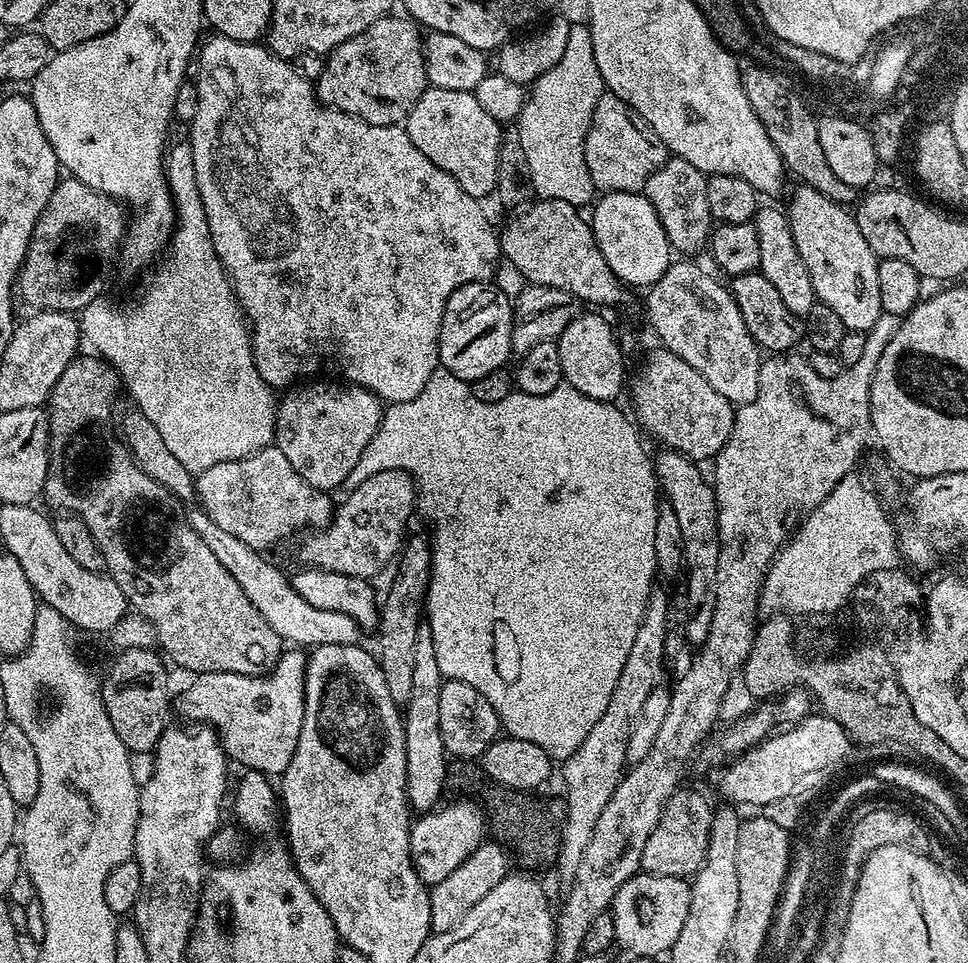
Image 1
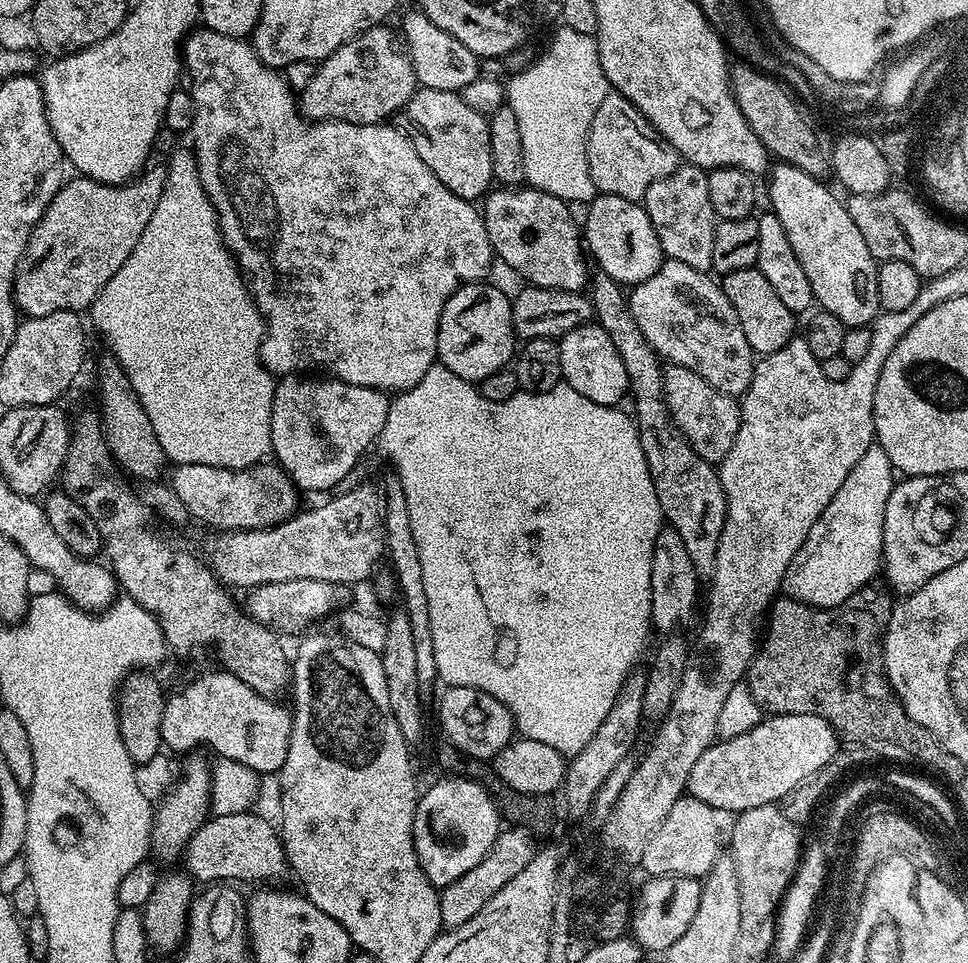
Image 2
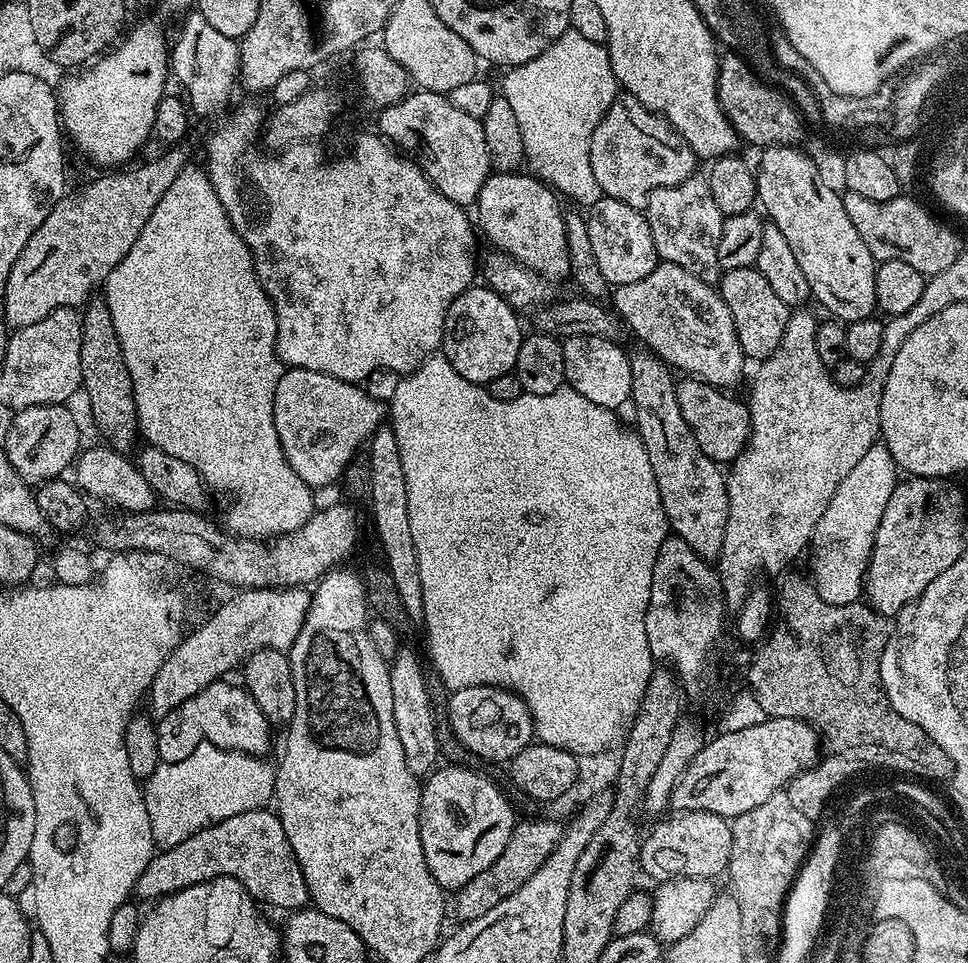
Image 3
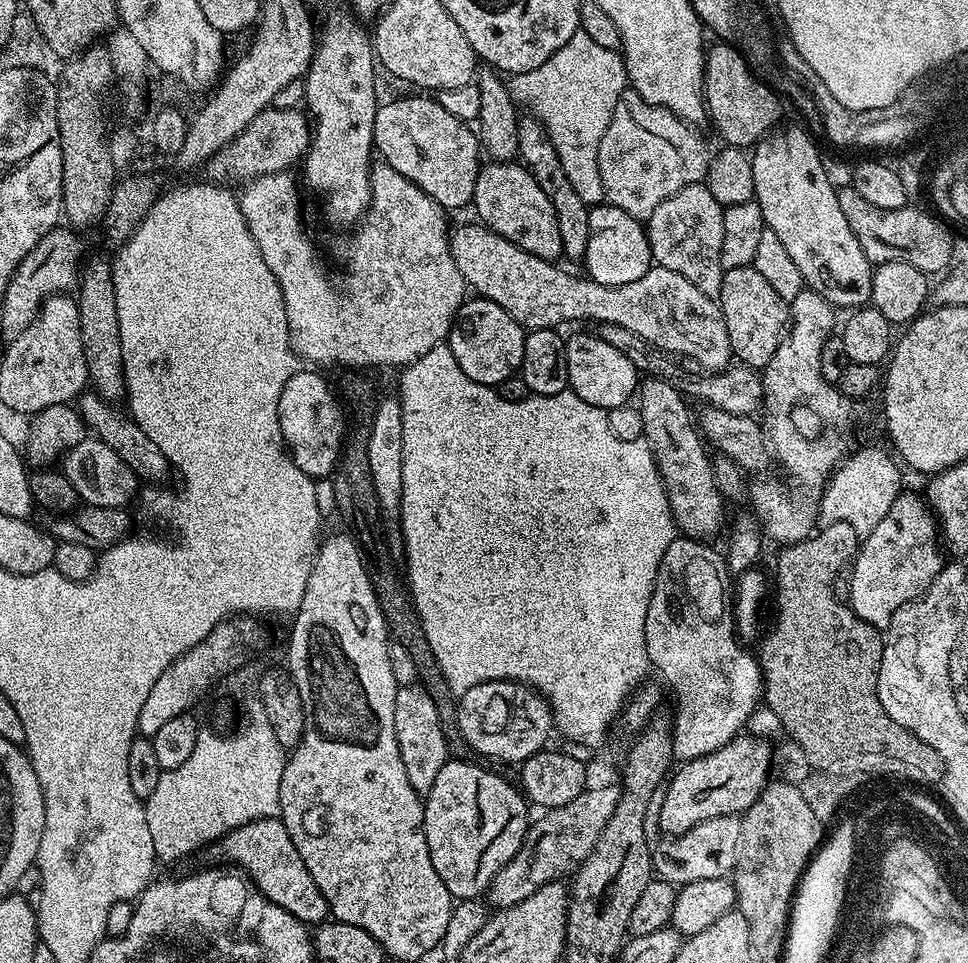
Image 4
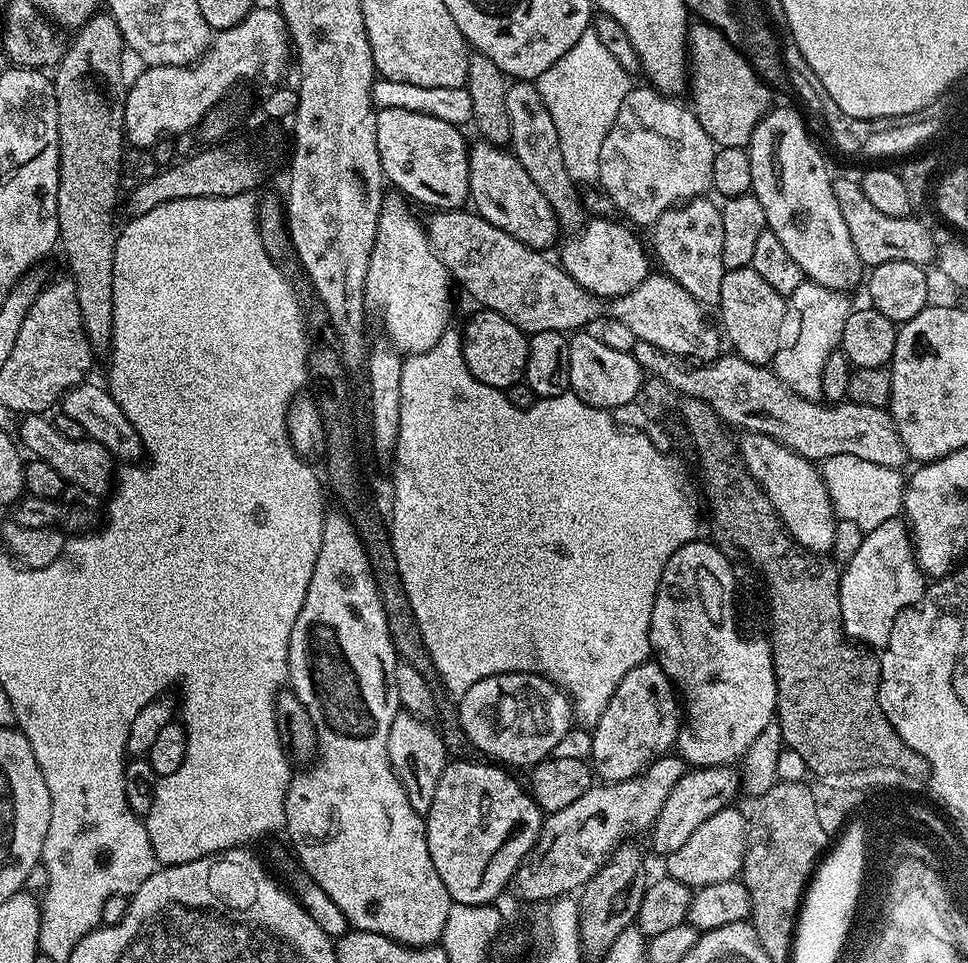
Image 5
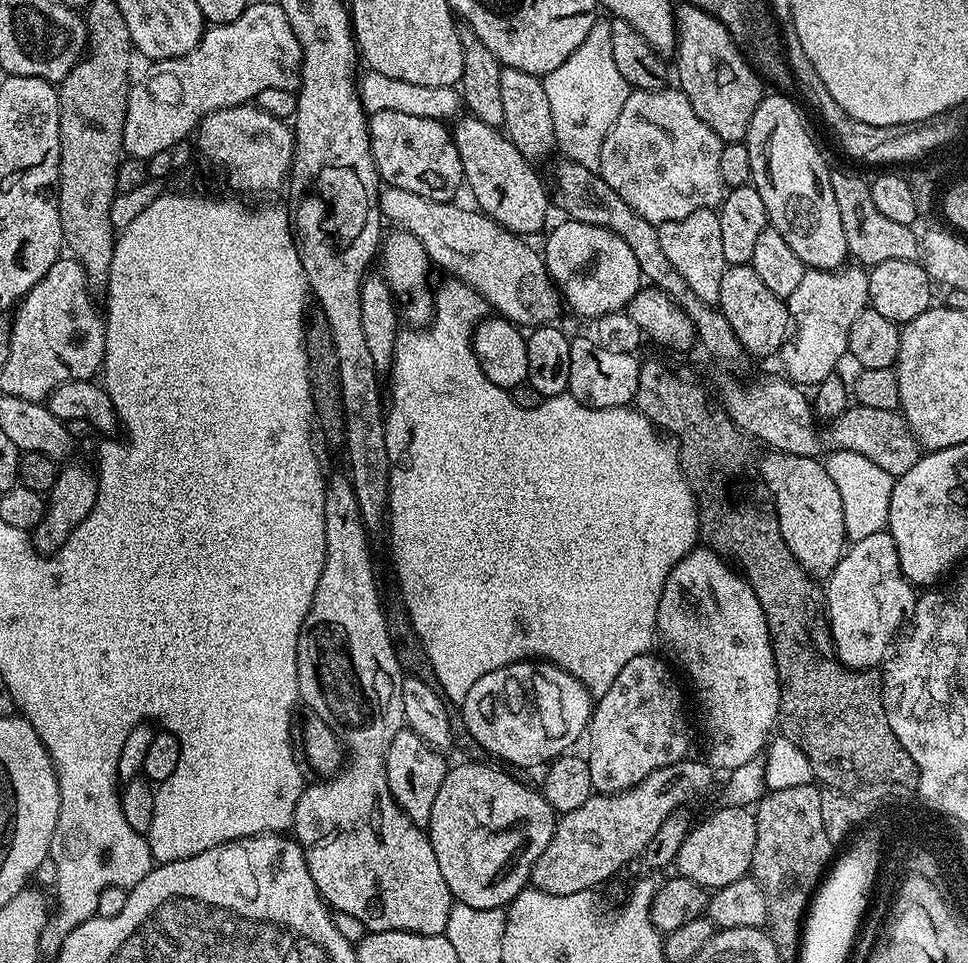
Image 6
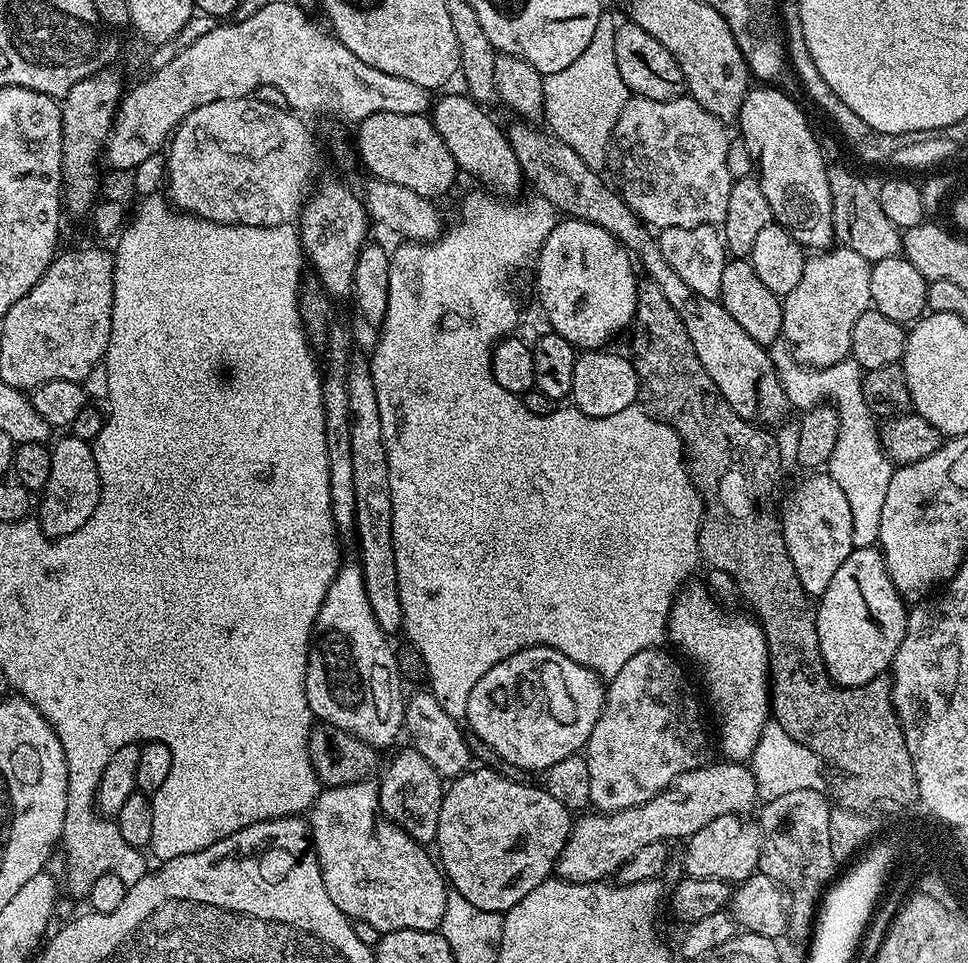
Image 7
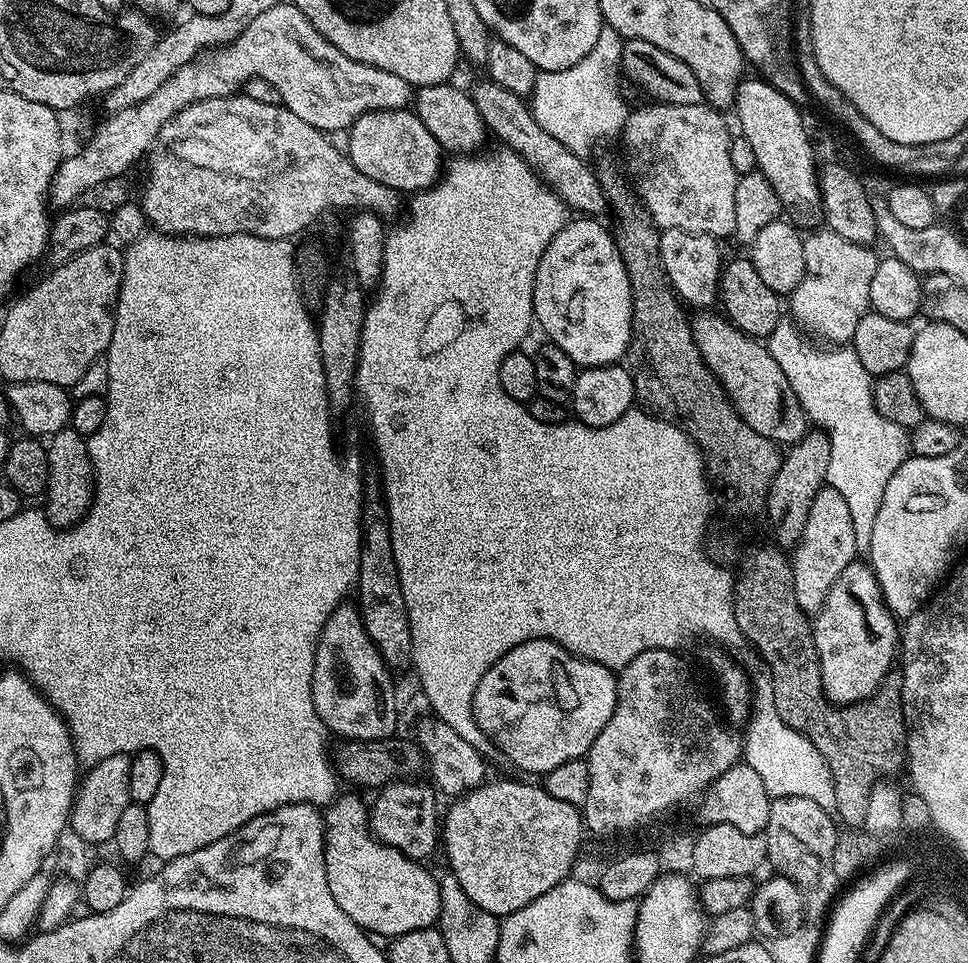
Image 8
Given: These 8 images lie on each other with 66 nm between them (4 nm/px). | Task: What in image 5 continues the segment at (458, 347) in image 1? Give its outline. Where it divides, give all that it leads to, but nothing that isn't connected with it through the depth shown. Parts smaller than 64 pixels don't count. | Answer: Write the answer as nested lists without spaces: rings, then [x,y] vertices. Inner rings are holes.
[[[476,310],[476,313],[465,322],[464,328],[462,327],[462,339],[466,366],[470,370],[470,374],[474,374],[474,378],[478,378],[478,382],[486,382],[486,386],[505,390],[512,383],[523,381],[524,367],[528,357],[528,336],[522,330],[518,330],[518,326],[514,326],[514,322],[502,318],[502,314],[497,312]]]

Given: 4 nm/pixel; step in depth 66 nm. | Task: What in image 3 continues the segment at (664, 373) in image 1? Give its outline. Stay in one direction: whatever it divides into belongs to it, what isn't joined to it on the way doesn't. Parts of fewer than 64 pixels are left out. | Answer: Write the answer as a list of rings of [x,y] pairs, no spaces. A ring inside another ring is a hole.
[[[684,378],[684,381],[681,379],[677,383],[676,393],[682,418],[686,418],[686,422],[694,430],[694,438],[698,438],[702,454],[721,466],[731,465],[748,443],[748,432],[752,428],[747,403],[743,399],[735,400],[732,394],[707,384],[705,380],[695,378]]]

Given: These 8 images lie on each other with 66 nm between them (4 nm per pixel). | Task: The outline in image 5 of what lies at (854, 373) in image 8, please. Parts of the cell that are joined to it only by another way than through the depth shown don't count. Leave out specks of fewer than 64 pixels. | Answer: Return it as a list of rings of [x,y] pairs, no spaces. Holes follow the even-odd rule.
[[[850,454],[831,456],[823,461],[822,471],[826,490],[830,494],[832,508],[840,520],[849,520],[859,526],[861,532],[869,532],[882,522],[897,519],[904,507],[905,477],[896,470],[879,468],[866,458],[854,458]]]

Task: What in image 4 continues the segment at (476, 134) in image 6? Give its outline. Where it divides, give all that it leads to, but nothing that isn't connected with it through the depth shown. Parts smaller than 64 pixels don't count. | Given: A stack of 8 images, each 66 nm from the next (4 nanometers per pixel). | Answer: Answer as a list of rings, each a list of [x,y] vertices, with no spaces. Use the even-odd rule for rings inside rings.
[[[488,162],[478,174],[478,182],[474,186],[472,204],[478,215],[479,223],[484,227],[502,234],[510,242],[514,242],[522,250],[534,254],[543,260],[559,261],[562,256],[562,234],[558,234],[558,218],[554,214],[554,206],[550,206],[550,198],[546,198],[546,190],[538,186],[538,182],[528,173],[528,169],[520,162]]]

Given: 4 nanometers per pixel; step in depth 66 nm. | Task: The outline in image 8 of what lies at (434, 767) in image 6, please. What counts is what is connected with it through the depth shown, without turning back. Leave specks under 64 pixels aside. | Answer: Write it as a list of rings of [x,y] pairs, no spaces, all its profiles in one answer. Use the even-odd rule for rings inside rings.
[[[401,778],[384,785],[375,793],[376,801],[370,804],[370,827],[373,836],[380,843],[406,854],[411,860],[427,861],[427,856],[438,848],[438,812],[436,816],[436,796],[438,792],[431,783],[423,784],[420,778]]]

